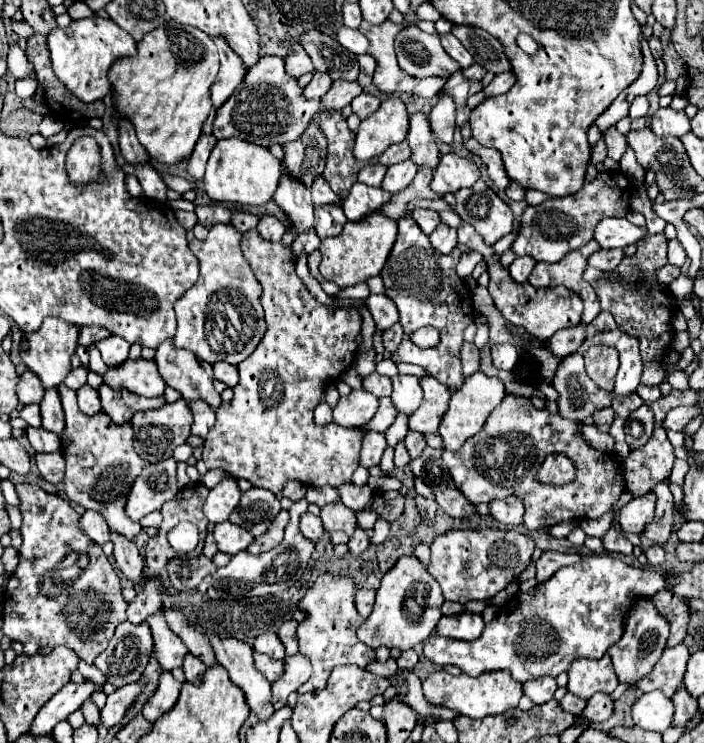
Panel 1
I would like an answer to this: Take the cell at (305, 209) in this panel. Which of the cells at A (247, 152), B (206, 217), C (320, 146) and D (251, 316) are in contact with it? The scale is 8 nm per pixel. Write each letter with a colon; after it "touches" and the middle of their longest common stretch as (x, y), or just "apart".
A: touches (277, 186)
B: apart
C: touches (295, 179)
D: apart

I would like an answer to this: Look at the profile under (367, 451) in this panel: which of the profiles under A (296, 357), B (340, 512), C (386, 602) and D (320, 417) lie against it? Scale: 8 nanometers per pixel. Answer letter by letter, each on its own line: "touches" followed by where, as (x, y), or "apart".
A: touches (360, 448)
B: apart
C: apart
D: apart

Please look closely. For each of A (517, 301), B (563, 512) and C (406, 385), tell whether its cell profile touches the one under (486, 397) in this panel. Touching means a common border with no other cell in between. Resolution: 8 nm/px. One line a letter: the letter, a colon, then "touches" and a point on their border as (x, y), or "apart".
A: apart
B: touches (477, 432)
C: apart

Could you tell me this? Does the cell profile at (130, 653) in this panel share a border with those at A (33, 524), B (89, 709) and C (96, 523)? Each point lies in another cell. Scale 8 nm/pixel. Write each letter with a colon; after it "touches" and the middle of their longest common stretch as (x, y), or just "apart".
A: touches (109, 640)
B: apart
C: apart

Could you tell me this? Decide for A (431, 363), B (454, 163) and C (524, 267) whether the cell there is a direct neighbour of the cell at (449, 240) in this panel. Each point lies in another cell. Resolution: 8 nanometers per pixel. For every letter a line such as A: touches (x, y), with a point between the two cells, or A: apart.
A: touches (437, 250)
B: apart
C: apart

